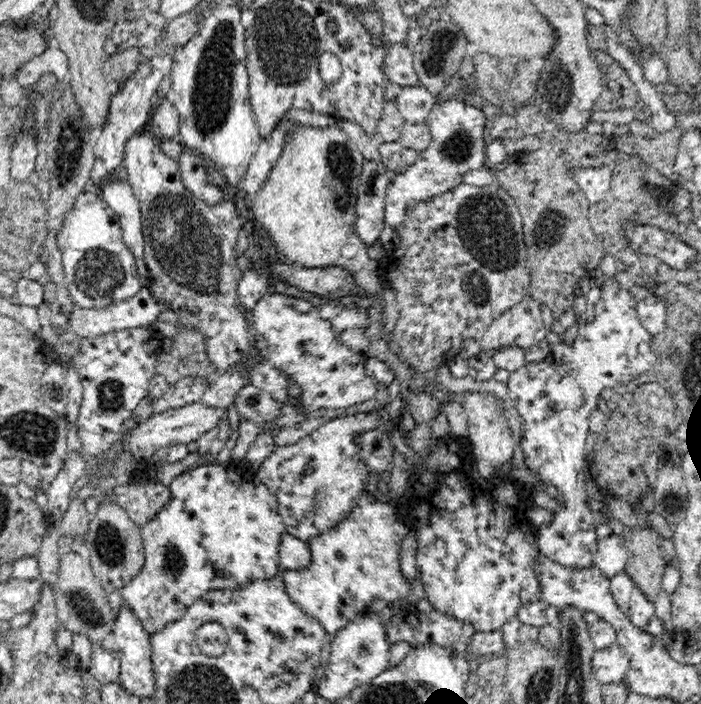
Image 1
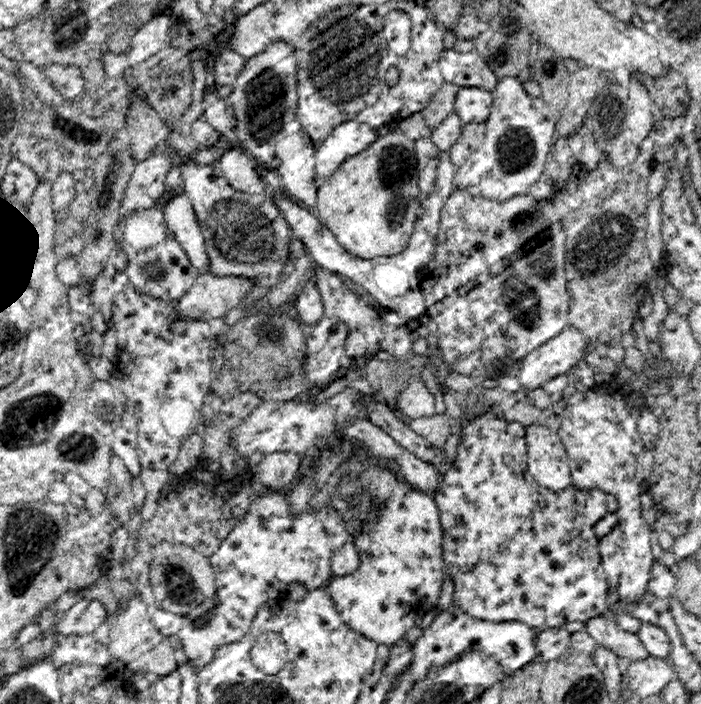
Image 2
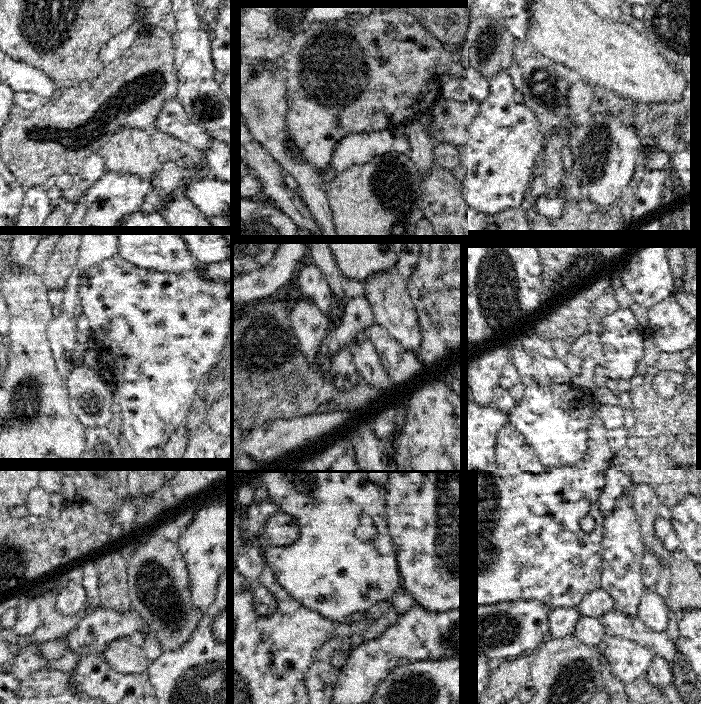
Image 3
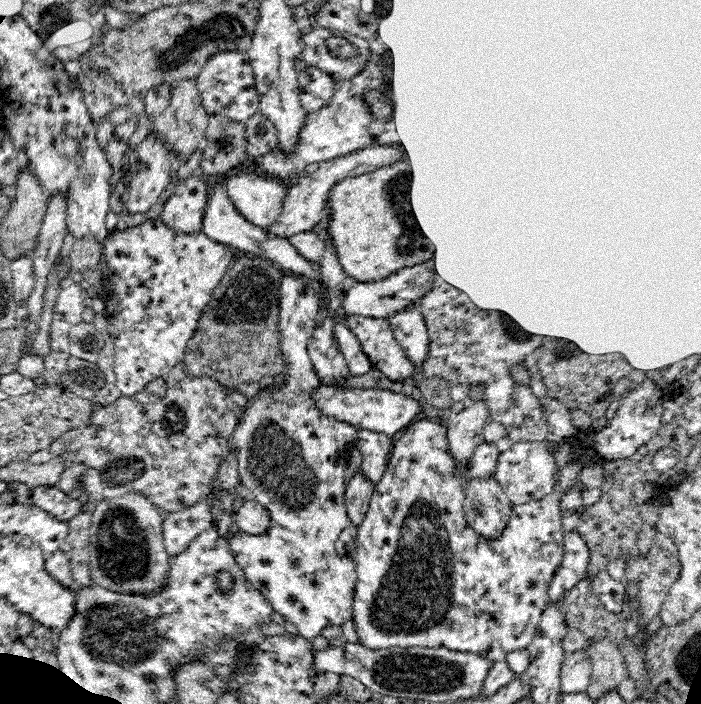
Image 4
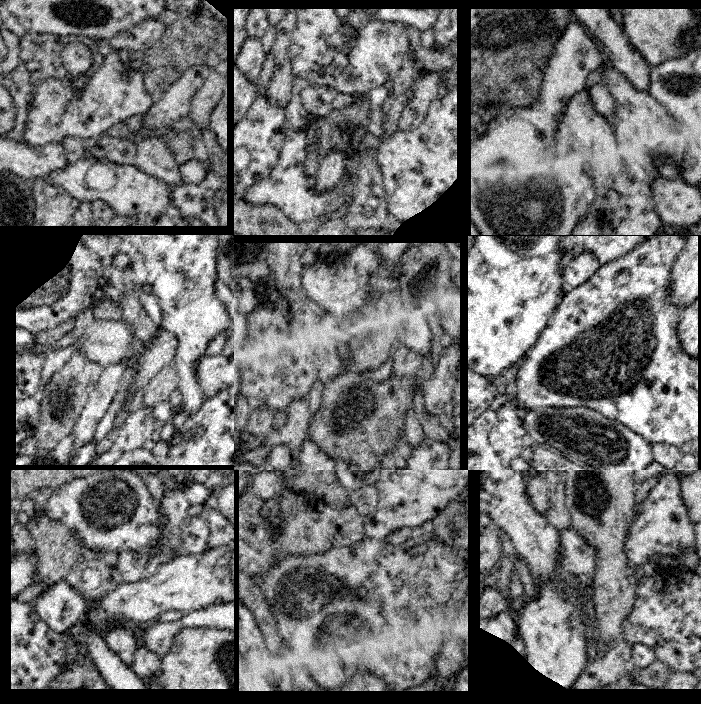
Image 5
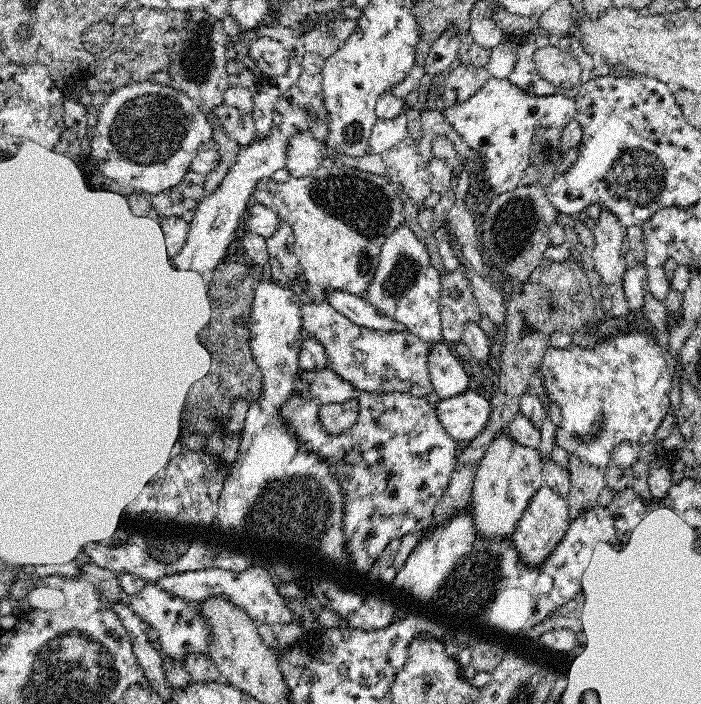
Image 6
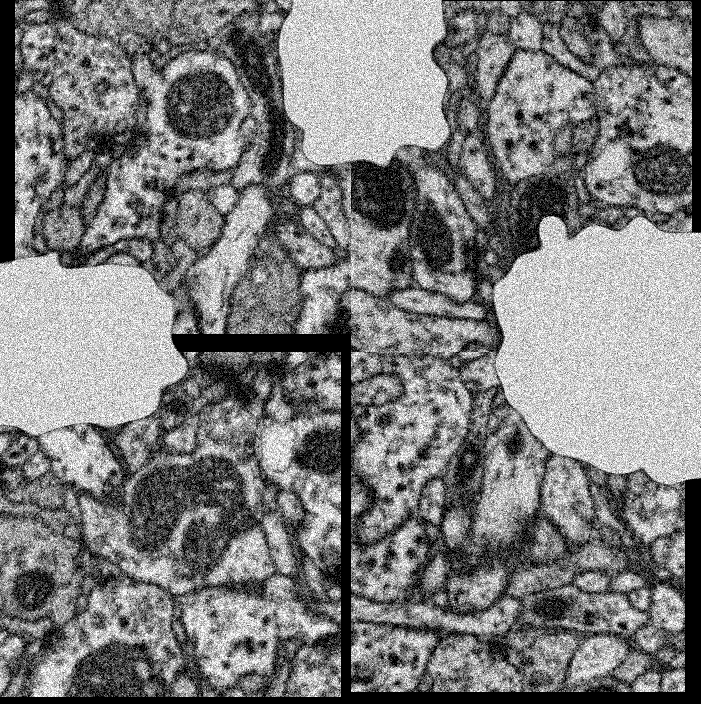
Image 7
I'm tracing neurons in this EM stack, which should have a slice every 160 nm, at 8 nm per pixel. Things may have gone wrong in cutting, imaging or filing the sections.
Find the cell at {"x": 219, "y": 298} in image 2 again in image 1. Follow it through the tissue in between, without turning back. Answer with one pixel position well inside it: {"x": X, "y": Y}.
{"x": 141, "y": 312}

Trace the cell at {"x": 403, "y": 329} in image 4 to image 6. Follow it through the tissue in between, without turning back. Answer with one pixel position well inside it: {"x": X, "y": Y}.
{"x": 448, "y": 375}

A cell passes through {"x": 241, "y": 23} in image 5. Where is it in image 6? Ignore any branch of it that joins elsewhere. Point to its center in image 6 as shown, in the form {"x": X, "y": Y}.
{"x": 509, "y": 476}

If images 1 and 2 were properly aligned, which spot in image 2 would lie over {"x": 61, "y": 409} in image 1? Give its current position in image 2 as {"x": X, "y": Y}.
{"x": 112, "y": 430}

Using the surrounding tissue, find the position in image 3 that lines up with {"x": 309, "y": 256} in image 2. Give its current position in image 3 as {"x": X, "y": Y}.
{"x": 312, "y": 265}

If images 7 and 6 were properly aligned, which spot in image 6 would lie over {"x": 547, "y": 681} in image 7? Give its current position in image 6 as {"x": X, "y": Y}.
{"x": 511, "y": 685}

